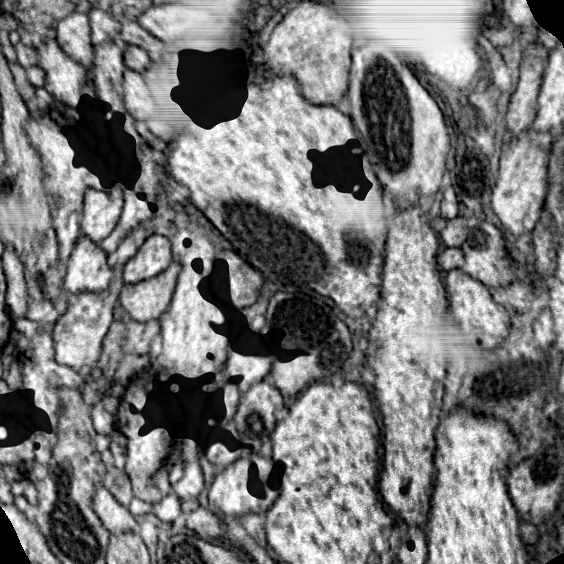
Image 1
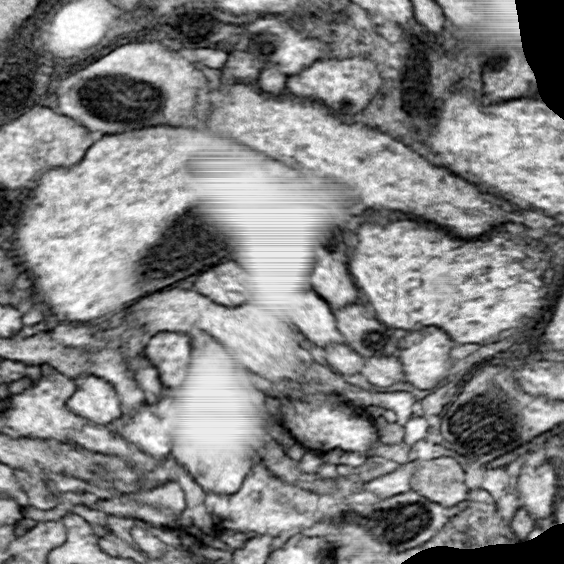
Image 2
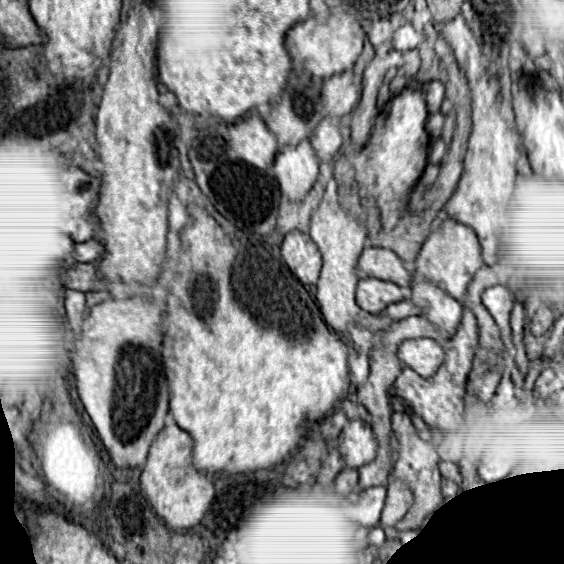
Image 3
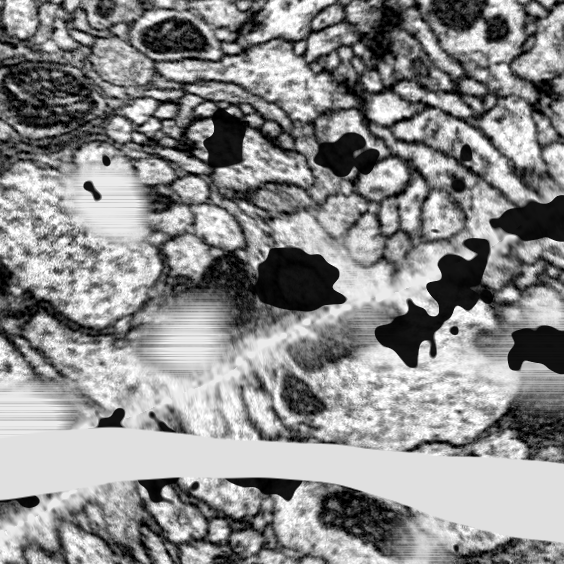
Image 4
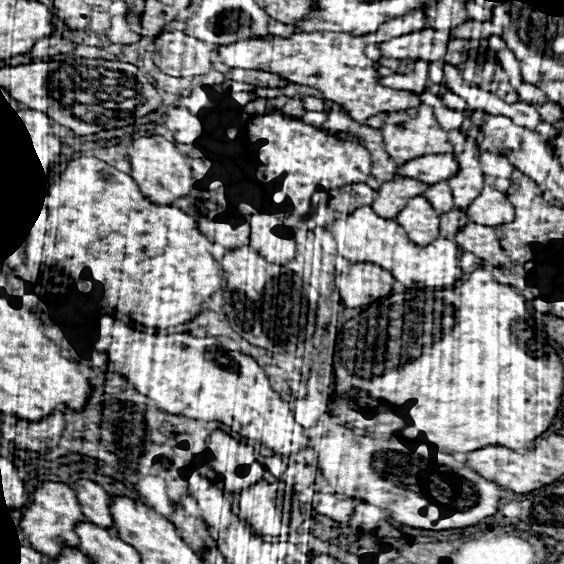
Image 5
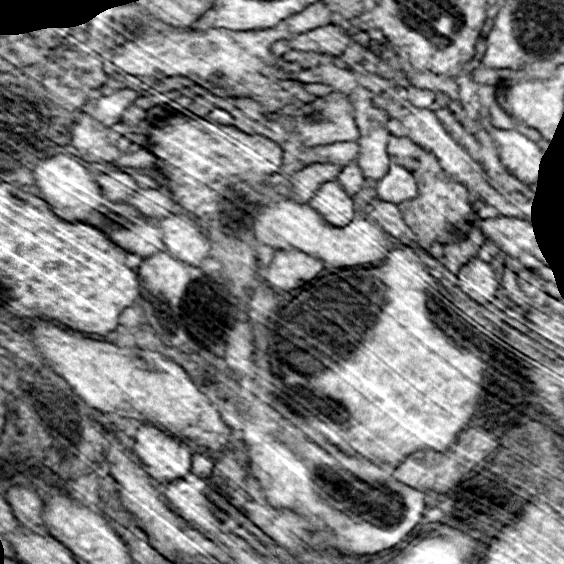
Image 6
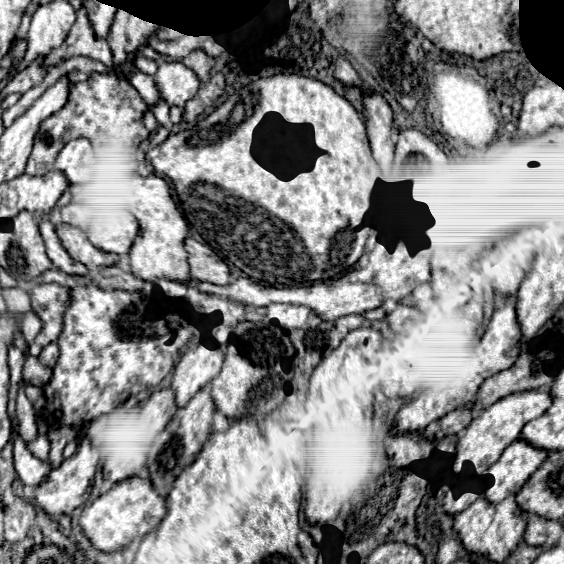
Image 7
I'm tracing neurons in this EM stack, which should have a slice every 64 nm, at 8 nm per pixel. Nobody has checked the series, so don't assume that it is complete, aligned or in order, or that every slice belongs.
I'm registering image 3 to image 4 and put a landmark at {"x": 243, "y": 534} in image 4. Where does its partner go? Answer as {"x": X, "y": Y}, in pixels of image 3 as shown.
{"x": 96, "y": 272}

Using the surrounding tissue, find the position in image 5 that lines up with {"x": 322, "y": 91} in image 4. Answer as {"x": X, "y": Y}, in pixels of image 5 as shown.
{"x": 389, "y": 92}

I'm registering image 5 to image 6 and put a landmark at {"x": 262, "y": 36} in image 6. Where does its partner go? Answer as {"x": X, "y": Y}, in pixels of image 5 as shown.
{"x": 360, "y": 40}

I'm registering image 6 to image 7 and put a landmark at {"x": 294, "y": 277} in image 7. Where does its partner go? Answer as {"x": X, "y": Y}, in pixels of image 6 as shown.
{"x": 291, "y": 357}

